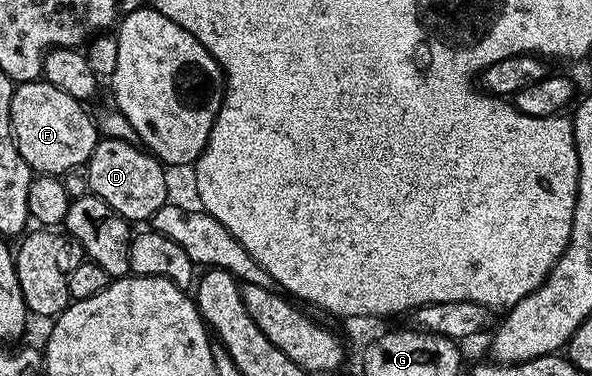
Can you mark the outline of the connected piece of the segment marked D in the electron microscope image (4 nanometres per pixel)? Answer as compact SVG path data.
M97 139L94 154L90 154L86 165L91 195L102 198L123 220L151 221L152 215L161 206L169 203L168 176L165 165L151 152L130 142Z

